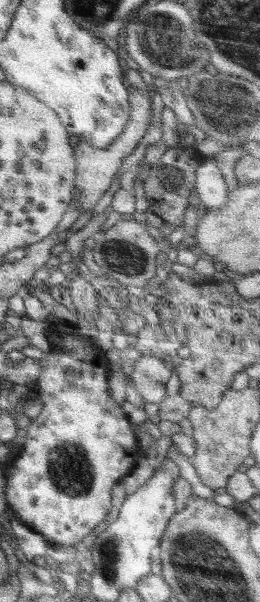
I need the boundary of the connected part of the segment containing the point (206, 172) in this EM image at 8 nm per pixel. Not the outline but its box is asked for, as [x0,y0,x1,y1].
[195,157,229,210]

